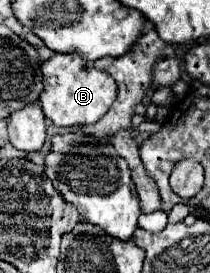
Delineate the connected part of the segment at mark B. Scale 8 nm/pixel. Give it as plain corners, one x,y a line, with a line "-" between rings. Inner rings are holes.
55,53
49,61
41,63
43,93
39,95
45,117
57,127
73,127
99,121
117,97
117,85
109,73
99,71
93,63
71,53

